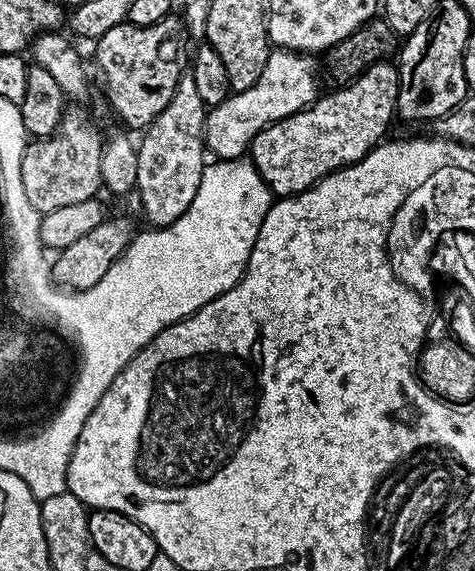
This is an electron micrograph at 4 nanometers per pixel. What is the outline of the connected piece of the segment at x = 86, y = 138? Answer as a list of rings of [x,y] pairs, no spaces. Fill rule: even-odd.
[[[68,108],[53,135],[32,140],[23,152],[21,188],[25,191],[26,204],[42,215],[57,211],[57,207],[85,203],[85,199],[95,197],[103,184],[101,157],[104,140],[104,134],[99,134],[98,127],[87,118],[85,110]]]

